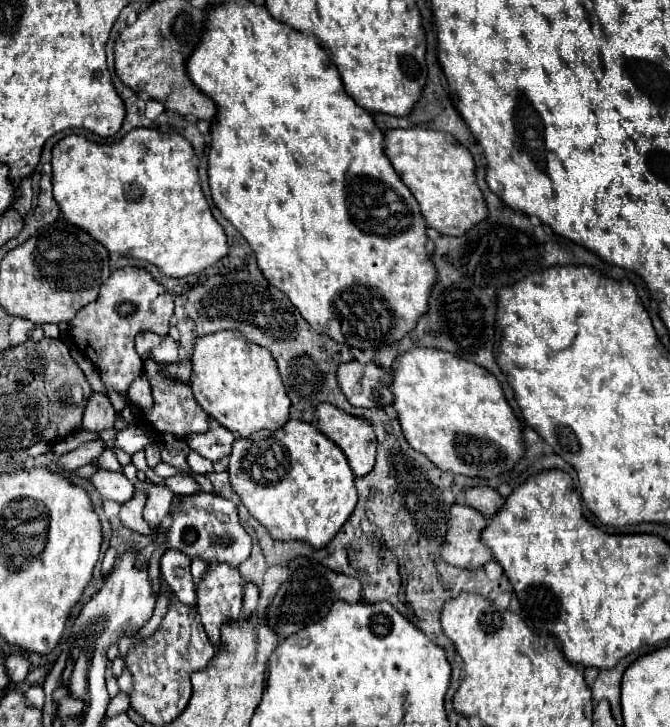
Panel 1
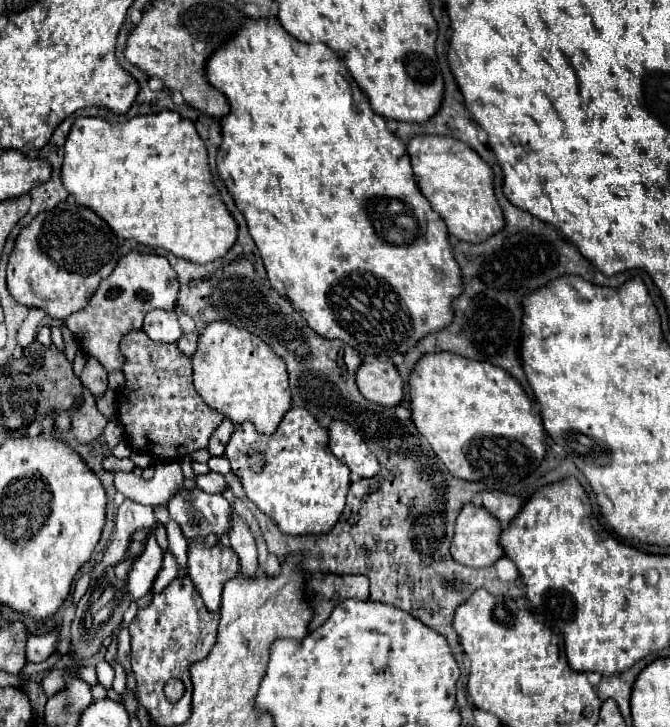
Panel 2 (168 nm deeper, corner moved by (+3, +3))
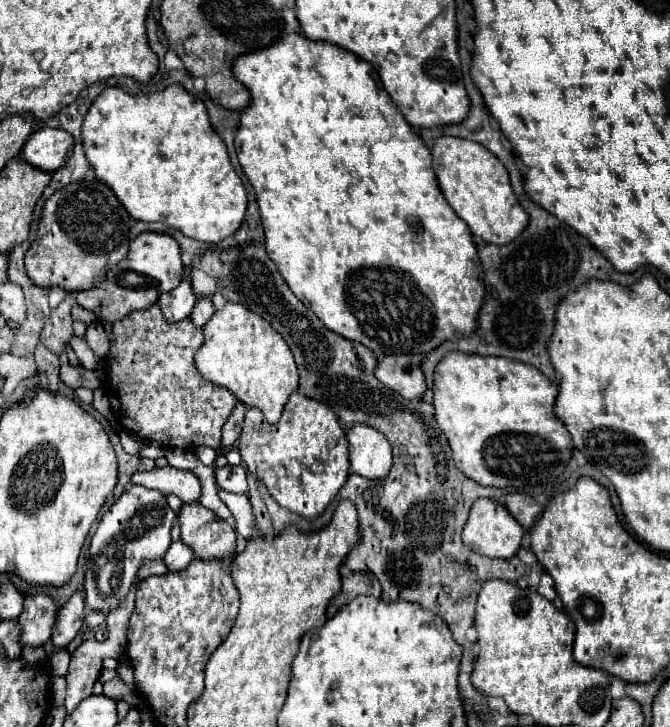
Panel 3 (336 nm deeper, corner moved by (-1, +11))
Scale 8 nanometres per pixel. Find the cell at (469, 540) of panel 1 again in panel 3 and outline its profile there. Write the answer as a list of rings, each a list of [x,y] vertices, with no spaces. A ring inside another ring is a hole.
[[[478,498],[470,508],[470,516],[462,532],[462,542],[474,552],[488,558],[512,558],[520,548],[522,536],[524,528],[510,516],[510,512],[500,502],[494,502],[490,498]]]

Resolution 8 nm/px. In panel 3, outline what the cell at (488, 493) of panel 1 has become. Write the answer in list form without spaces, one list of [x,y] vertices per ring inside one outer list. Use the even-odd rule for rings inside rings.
[[[508,494],[506,496],[506,508],[510,510],[510,514],[516,518],[518,524],[522,524],[524,528],[534,526],[534,522],[538,520],[540,512],[544,510],[542,504],[538,504],[532,496],[528,494]]]

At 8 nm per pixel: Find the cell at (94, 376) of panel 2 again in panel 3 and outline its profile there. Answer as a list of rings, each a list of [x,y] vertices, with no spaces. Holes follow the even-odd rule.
[[[100,322],[88,324],[88,330],[86,330],[86,342],[88,342],[90,350],[92,350],[98,358],[106,358],[106,354],[110,352],[110,342],[108,342],[108,336],[106,336],[104,326],[102,326]]]

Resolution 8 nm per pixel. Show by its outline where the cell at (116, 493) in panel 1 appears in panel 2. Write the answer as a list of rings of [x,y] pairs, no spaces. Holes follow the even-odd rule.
[[[158,462],[156,472],[150,480],[144,480],[136,474],[118,472],[114,478],[116,490],[120,490],[126,498],[138,504],[160,506],[168,504],[178,492],[184,490],[184,476],[178,462]]]

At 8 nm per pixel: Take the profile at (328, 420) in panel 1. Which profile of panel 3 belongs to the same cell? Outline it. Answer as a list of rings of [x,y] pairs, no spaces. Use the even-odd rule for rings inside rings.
[[[354,424],[346,428],[346,440],[350,444],[352,472],[368,480],[378,480],[388,474],[392,466],[392,448],[378,430]]]

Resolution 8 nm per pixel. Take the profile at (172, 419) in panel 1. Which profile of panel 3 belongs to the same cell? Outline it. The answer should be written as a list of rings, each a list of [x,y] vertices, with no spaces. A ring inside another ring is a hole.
[[[154,304],[142,312],[130,312],[112,328],[114,346],[106,358],[110,372],[106,378],[106,394],[110,398],[112,410],[118,416],[120,424],[140,440],[158,442],[164,448],[182,448],[194,450],[196,446],[212,446],[220,448],[220,430],[230,416],[236,398],[230,390],[218,388],[214,384],[206,384],[194,366],[194,354],[200,350],[204,336],[202,330],[190,324],[190,320],[182,320],[178,324],[166,324],[160,314],[160,308]]]

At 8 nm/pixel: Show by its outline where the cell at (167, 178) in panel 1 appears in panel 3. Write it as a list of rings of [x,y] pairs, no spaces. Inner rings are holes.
[[[168,86],[150,96],[130,96],[120,88],[106,88],[86,114],[82,146],[96,178],[118,196],[134,220],[162,222],[206,244],[218,244],[240,228],[248,204],[244,186],[230,164],[226,144],[208,122],[206,106],[182,86]]]

